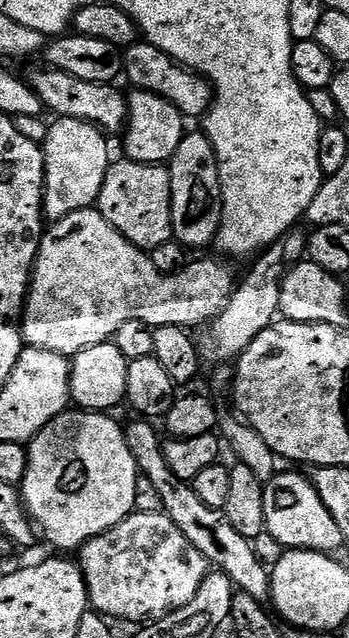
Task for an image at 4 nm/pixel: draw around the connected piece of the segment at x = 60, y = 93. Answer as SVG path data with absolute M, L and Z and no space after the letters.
M42 68L43 70L31 70L25 74L27 85L37 92L37 96L43 101L44 107L48 111L52 110L52 115L60 118L72 118L73 120L85 120L93 124L98 130L102 130L108 136L122 135L127 124L127 99L126 93L122 94L118 90L118 85L110 82L90 82L89 80L77 80L77 76L69 76L69 72Z

